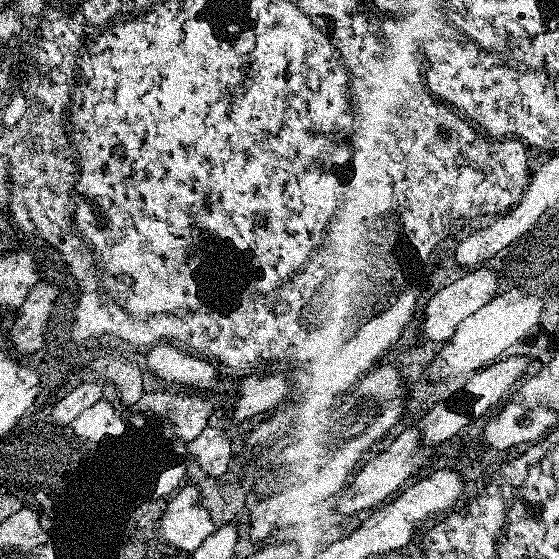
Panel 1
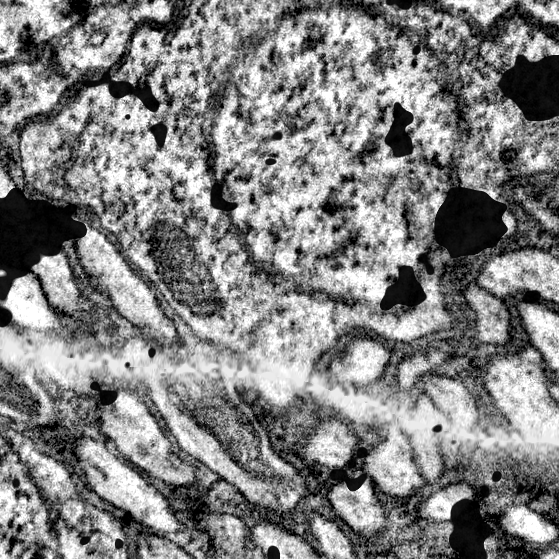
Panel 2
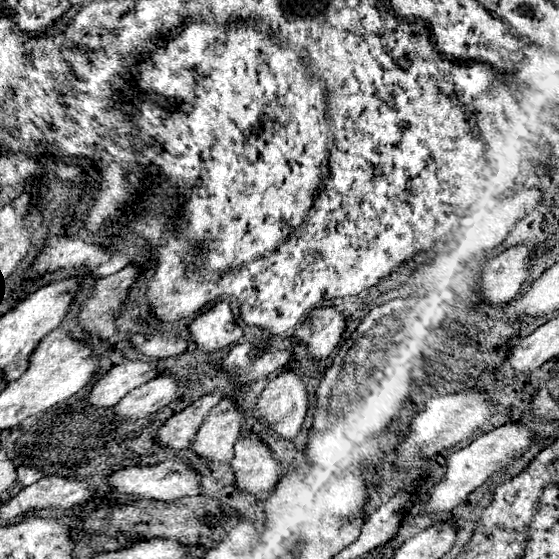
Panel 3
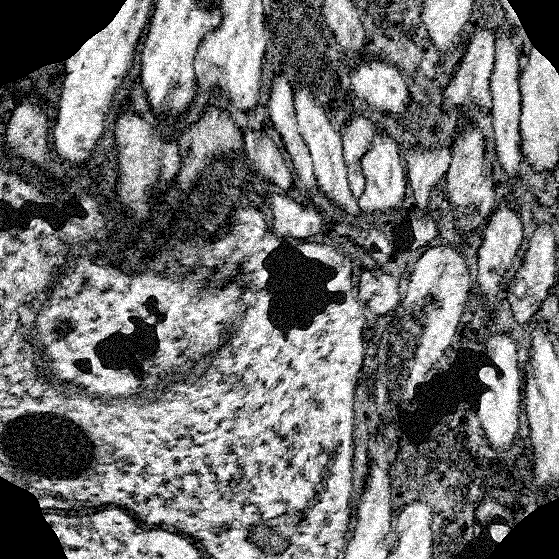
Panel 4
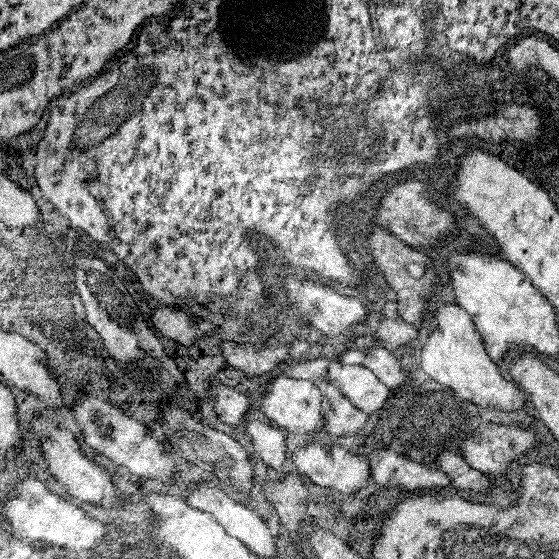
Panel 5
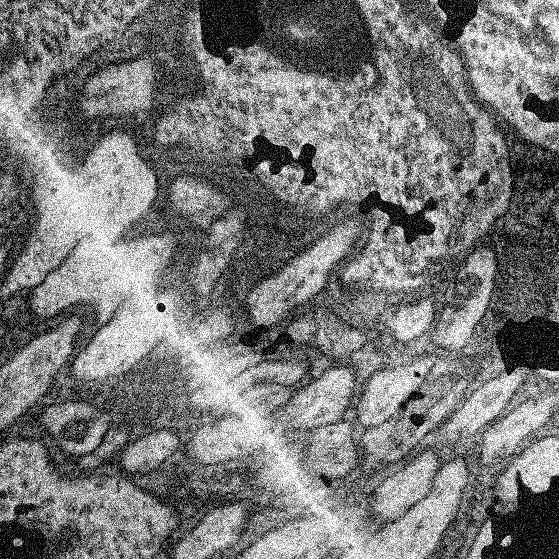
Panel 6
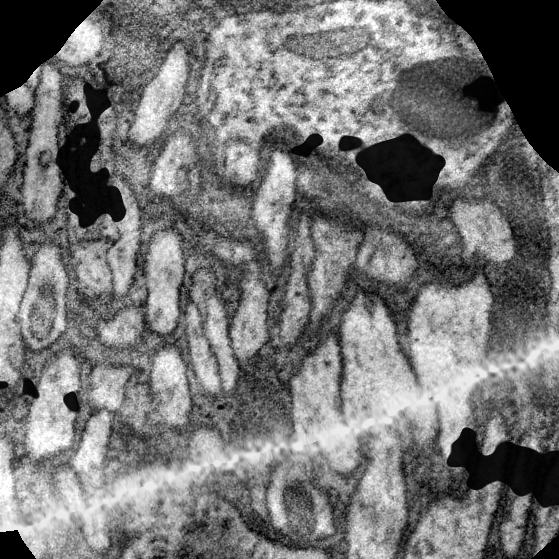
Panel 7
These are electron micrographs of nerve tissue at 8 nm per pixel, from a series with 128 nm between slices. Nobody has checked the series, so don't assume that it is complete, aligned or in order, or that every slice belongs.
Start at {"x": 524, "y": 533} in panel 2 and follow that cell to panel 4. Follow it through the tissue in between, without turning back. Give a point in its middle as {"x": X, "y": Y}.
{"x": 341, "y": 13}

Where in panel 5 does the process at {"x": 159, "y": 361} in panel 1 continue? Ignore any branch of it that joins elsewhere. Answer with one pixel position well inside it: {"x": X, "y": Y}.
{"x": 334, "y": 314}

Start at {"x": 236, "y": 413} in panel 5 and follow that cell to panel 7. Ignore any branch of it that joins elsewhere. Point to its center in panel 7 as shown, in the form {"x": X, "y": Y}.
{"x": 122, "y": 255}

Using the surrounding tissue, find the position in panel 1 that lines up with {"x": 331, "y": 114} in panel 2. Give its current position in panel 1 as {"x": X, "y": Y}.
{"x": 217, "y": 105}

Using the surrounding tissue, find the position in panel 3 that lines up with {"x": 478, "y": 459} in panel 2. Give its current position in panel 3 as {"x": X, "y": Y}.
{"x": 82, "y": 451}

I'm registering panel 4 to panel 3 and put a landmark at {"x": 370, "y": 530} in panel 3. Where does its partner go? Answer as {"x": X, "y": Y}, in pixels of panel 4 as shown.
{"x": 534, "y": 216}

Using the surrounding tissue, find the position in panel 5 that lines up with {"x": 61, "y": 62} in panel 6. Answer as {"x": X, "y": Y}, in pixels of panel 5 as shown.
{"x": 499, "y": 65}

